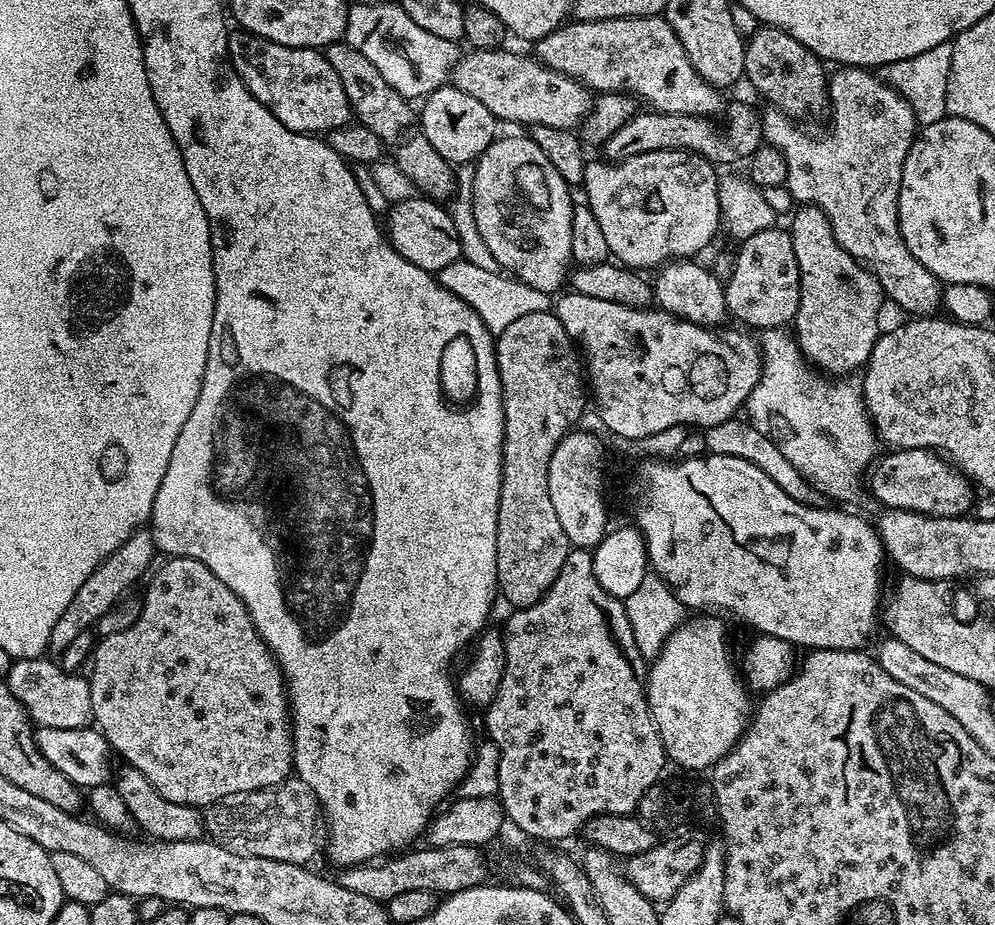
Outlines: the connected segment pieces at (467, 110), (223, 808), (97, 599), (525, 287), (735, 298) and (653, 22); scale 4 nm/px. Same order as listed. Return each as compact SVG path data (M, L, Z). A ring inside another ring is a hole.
M443 86L429 93L423 101L424 109L419 109L420 125L434 150L442 154L453 166L471 165L479 160L480 155L497 139L498 121L478 98L470 98L462 90Z
M289 778L283 784L275 784L272 788L226 794L226 798L218 798L214 803L207 805L202 815L205 833L226 850L243 856L270 858L278 862L304 866L309 863L307 860L316 850L316 812L318 816L316 796L299 778Z
M138 530L118 547L93 570L86 582L78 588L78 593L70 600L61 618L54 624L51 631L49 651L56 656L63 653L70 642L84 629L92 628L95 621L102 617L112 606L114 600L136 581L147 568L154 553L151 533Z
M463 258L454 261L453 264L441 270L438 279L455 296L462 298L469 304L483 318L488 331L493 334L506 330L506 326L510 326L510 322L522 318L522 314L546 312L554 304L553 297L549 293L538 290L529 284L523 284L520 280L509 278L500 272L481 270Z
M773 226L746 237L731 261L731 271L723 281L724 301L729 313L759 330L788 326L795 321L800 297L800 271L794 258L792 233Z
M663 15L565 22L535 41L534 48L535 59L550 70L579 80L589 89L598 88L602 94L631 94L658 112L704 118L720 104L717 89L694 70Z

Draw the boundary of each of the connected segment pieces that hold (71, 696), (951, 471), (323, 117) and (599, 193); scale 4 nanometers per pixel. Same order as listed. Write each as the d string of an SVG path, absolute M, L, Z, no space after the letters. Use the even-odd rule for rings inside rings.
M48 658L13 659L11 664L12 669L9 670L8 677L6 677L8 689L20 703L21 709L39 727L74 730L89 727L93 723L90 686L83 675L64 672L57 663L52 661L51 664Z
M905 448L887 454L889 456L881 455L871 465L872 477L868 480L873 498L884 504L880 506L888 510L900 508L903 512L921 512L923 516L947 517L965 515L973 507L973 485L943 455L927 448Z
M232 30L228 34L228 60L238 78L244 80L252 97L262 102L262 106L266 106L270 114L290 130L327 134L353 119L346 90L342 90L342 82L338 74L334 74L334 66L330 66L323 51L282 46L243 30Z
M663 148L657 152L630 156L619 162L599 163L589 163L585 167L582 190L588 195L587 206L602 228L609 253L621 265L633 270L655 269L677 258L695 257L695 252L702 251L715 238L716 227L719 229L722 221L717 188L718 172L712 169L713 161L709 157L687 150Z

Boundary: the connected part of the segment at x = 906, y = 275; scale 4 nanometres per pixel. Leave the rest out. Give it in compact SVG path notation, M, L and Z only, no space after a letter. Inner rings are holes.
M840 66L835 69L837 72L827 77L828 79L828 103L830 105L830 116L832 112L832 125L828 128L828 133L825 136L811 136L808 132L803 132L799 123L793 122L784 115L783 112L775 110L768 110L768 113L763 113L762 116L762 136L767 143L773 144L779 152L783 152L784 161L786 162L786 189L793 196L794 199L800 200L796 202L811 202L815 207L822 209L826 214L826 218L832 227L832 233L836 239L837 244L842 245L855 260L863 262L870 269L876 281L880 283L883 295L888 296L901 308L904 312L912 312L908 314L915 314L917 317L924 318L932 312L942 300L942 284L936 279L936 275L930 270L926 270L920 262L914 259L908 253L908 247L900 239L900 227L896 221L896 202L898 194L900 193L900 175L904 169L906 162L906 154L910 150L913 140L918 135L918 121L916 115L912 112L912 107L905 103L903 99L895 92L893 88L888 87L879 75L871 76L869 69L864 66Z

